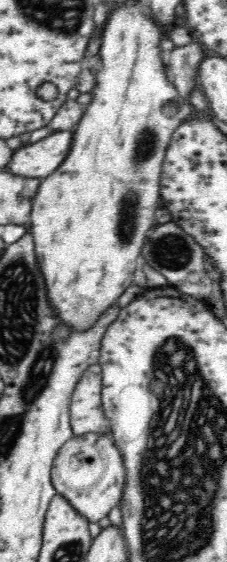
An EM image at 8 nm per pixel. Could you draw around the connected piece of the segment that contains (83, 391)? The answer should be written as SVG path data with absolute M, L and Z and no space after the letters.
M98 364L91 365L75 386L75 391L71 396L70 424L75 436L110 434L110 423L102 407L102 370Z

